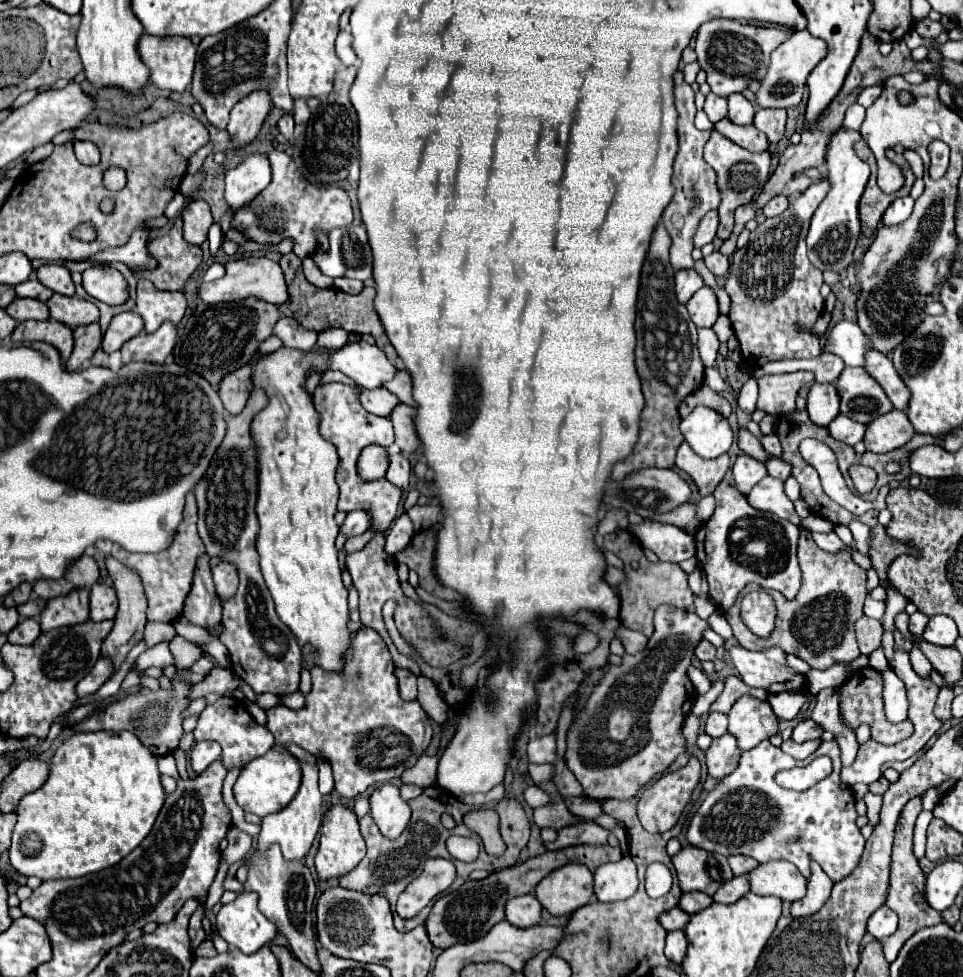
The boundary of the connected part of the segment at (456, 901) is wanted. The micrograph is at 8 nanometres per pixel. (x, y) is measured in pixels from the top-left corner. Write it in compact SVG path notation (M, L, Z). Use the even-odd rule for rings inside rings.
M577 845L577 847L565 847L559 851L545 851L543 855L531 857L521 865L513 865L507 869L501 869L497 873L487 875L479 881L467 881L457 891L451 891L437 899L437 903L431 909L429 919L425 921L429 939L435 947L447 949L457 943L471 943L481 939L493 925L497 925L501 919L505 919L505 903L513 897L521 897L527 893L533 893L537 883L549 875L551 871L567 865L567 863L583 863L589 867L589 871L595 871L599 865L609 861L619 861L623 857L621 849L611 845Z

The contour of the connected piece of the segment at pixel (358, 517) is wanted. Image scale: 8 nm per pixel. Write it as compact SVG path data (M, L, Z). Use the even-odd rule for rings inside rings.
M351 511L347 513L343 525L339 527L339 533L345 537L357 537L363 535L369 529L369 515L365 511Z

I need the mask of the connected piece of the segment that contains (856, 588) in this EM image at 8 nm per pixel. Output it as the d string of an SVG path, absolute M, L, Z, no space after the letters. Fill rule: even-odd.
M801 527L801 537L799 537L799 567L801 567L801 589L795 595L793 601L785 601L785 597L779 591L767 591L777 607L777 617L775 617L775 629L771 631L771 635L767 639L761 639L757 635L753 635L753 631L749 631L749 627L745 627L743 619L741 619L741 603L737 601L737 605L733 605L729 611L723 611L723 615L727 617L729 625L733 627L733 635L735 639L749 651L763 651L769 647L781 647L785 653L793 653L799 659L803 659L805 663L809 663L813 669L827 669L837 661L853 661L861 655L859 647L857 647L857 637L853 635L853 623L857 619L863 617L863 603L867 597L867 573L865 569L861 569L859 565L855 565L851 561L849 551L841 551L841 553L825 553L821 551L813 537L811 531Z

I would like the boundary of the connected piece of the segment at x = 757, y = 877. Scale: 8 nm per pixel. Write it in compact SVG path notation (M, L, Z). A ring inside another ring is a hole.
M771 861L749 873L751 891L757 895L775 895L781 901L799 901L805 897L805 877L789 861Z

